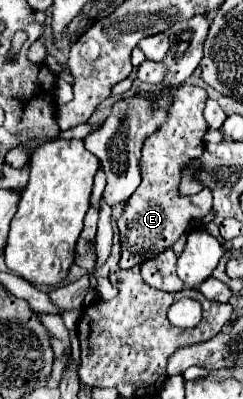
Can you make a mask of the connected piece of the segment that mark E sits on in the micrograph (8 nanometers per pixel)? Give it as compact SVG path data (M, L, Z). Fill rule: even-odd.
M180 85L174 91L174 103L168 111L168 121L152 135L152 139L146 139L146 145L142 149L142 183L128 199L126 211L118 221L120 227L120 241L122 241L122 259L120 267L130 269L140 265L142 261L156 257L160 251L168 249L182 233L188 231L192 221L202 221L202 217L208 215L212 193L210 189L202 189L198 195L180 197L178 195L178 183L182 176L183 166L200 157L204 151L204 133L208 129L202 111L204 103L208 99L208 93L202 87L196 85Z

